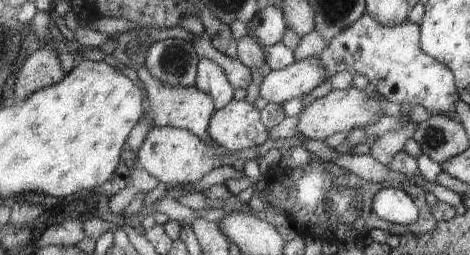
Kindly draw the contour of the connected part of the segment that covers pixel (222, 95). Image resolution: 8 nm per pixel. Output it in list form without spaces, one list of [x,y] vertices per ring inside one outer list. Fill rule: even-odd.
[[[200,59],[195,85],[213,97],[216,102],[216,110],[225,108],[235,96],[235,87],[228,79],[228,73],[221,68],[220,64],[211,59]]]

